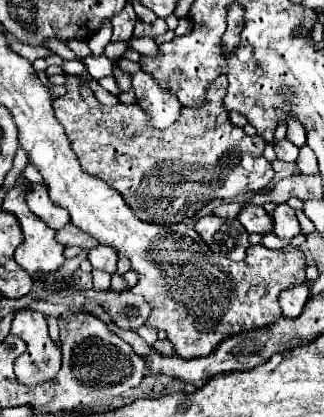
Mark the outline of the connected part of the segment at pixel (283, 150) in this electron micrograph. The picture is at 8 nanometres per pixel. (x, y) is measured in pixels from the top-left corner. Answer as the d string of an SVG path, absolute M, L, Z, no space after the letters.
M274 139L272 145L274 145L274 151L276 151L278 159L282 159L282 161L296 161L296 157L298 157L298 147L296 147L294 143L290 143L288 139L284 139L284 141Z

